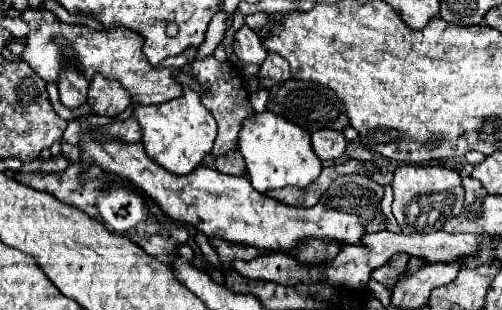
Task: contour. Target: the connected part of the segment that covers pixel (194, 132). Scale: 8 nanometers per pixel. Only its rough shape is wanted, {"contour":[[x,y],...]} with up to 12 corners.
{"contour":[[199,93],[135,105],[145,153],[175,175],[193,171],[217,137]]}

